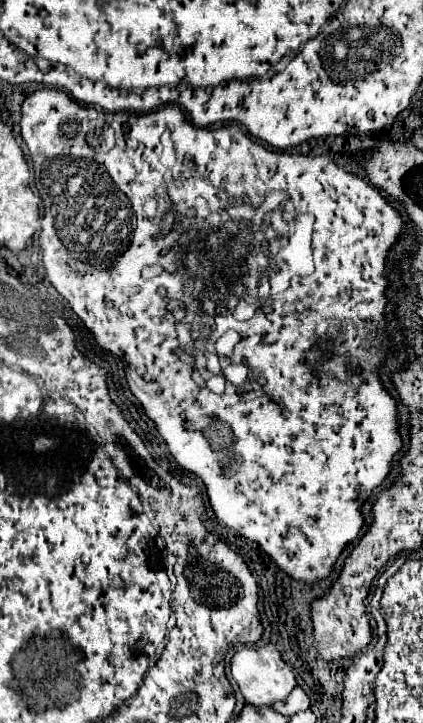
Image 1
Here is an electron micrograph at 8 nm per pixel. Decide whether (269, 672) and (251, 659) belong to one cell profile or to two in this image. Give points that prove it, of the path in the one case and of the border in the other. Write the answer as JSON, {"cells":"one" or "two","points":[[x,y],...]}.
{"cells":"one","points":[[258,670]]}

